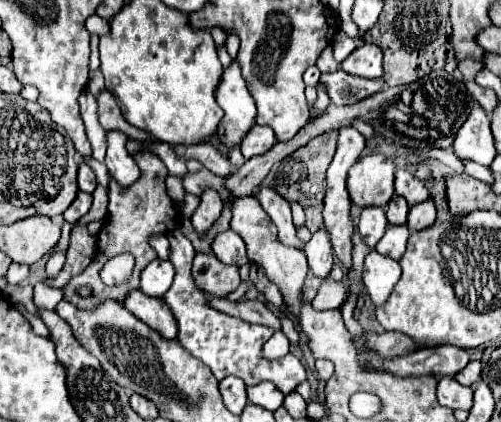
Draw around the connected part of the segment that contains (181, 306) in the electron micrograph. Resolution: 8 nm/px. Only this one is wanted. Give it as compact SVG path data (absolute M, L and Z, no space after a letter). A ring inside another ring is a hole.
M181 230L169 232L167 238L171 242L175 280L173 280L173 286L169 288L169 292L165 294L165 302L177 320L179 344L185 350L189 350L195 358L199 358L203 364L207 364L217 380L223 380L225 376L233 374L233 376L239 376L247 386L269 380L283 394L293 392L295 386L307 378L305 368L301 366L299 358L295 358L293 354L287 354L283 364L279 360L277 362L263 360L261 346L271 338L273 330L265 328L265 326L255 326L255 324L243 322L239 318L233 318L233 316L227 316L227 314L215 310L209 304L209 294L205 290L201 290L191 276L191 266L193 266L193 258L195 258L195 250L191 246L191 240Z

